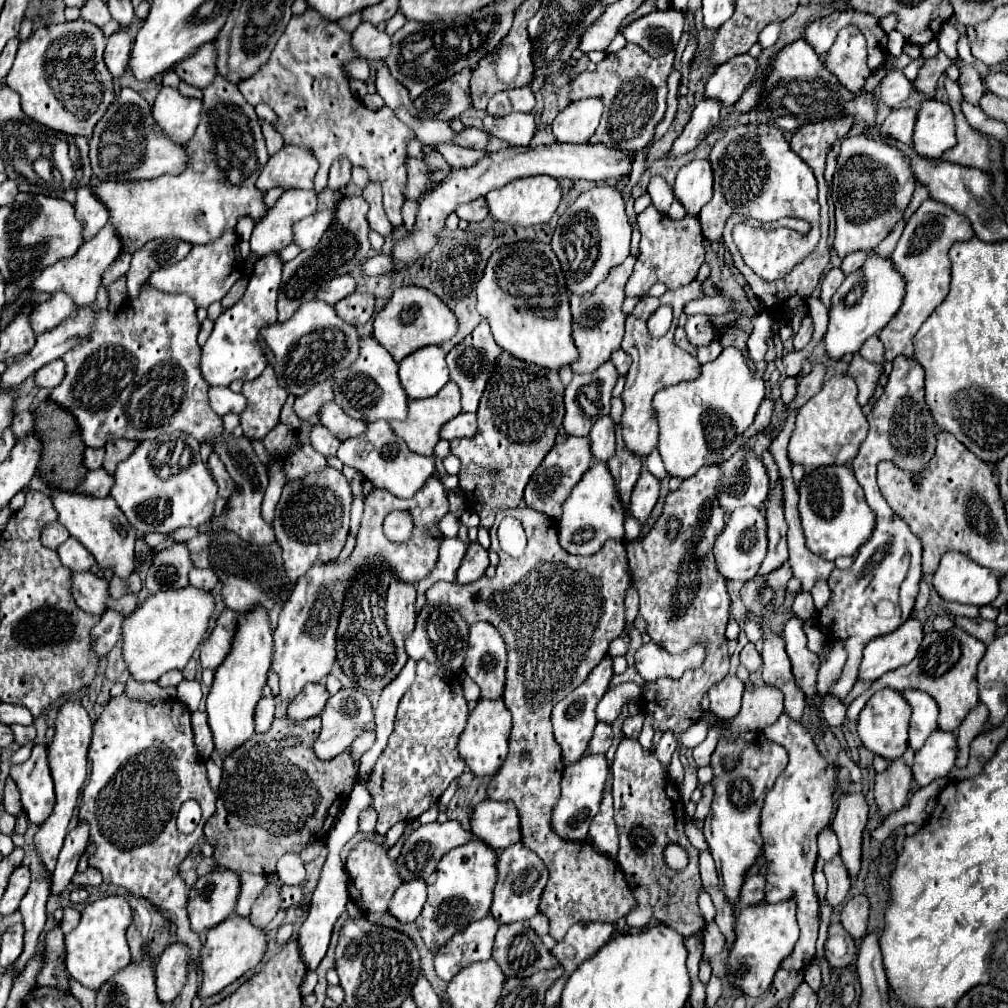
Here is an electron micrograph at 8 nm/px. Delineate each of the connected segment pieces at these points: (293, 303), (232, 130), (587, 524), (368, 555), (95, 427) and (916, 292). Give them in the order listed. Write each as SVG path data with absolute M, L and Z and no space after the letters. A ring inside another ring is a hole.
M341 197L335 221L327 229L323 239L315 247L301 251L293 261L283 265L283 281L281 281L279 299L277 299L279 321L291 319L291 315L297 311L297 307L305 301L313 301L317 291L325 283L329 283L329 279L351 273L353 269L361 267L361 263L369 257L371 245L367 239L367 235L369 235L367 211L369 211L369 203L365 203L363 197Z
M217 75L215 81L203 89L203 113L201 123L193 135L193 139L187 143L189 153L189 165L181 175L161 175L157 179L149 181L127 181L127 183L115 183L115 181L97 181L93 185L97 197L109 207L109 221L113 223L117 235L121 237L123 249L127 253L137 251L147 241L157 237L177 237L191 245L205 245L213 239L219 239L225 231L237 229L237 221L241 215L251 217L253 225L257 225L265 211L269 207L265 205L263 197L265 193L257 191L257 175L261 173L261 167L265 165L267 149L261 135L261 123L255 115L255 109L243 99L241 91L235 83L229 83L225 77Z
M593 463L565 501L563 517L559 521L561 547L573 555L593 555L605 541L625 539L625 519L627 509L621 507L621 499L617 499L617 483L613 483L607 463Z
M431 477L411 499L399 499L385 489L373 487L373 495L365 499L363 519L355 537L355 549L341 563L329 561L311 567L307 575L297 581L297 587L279 613L279 623L273 631L275 645L271 669L279 675L279 697L283 701L293 701L307 683L323 681L337 663L337 623L343 613L343 601L351 589L351 583L369 573L373 565L387 567L391 575L403 583L419 583L429 577L429 571L433 571L437 565L437 551L443 539L439 521L445 517L445 513L449 513L449 499L439 477ZM395 509L409 511L415 521L411 541L403 545L389 543L381 529L383 517Z
M143 289L135 301L127 305L121 315L109 315L107 293L99 291L99 301L93 305L99 317L93 325L89 339L83 339L75 349L63 355L67 375L61 385L51 393L51 399L63 409L69 409L79 427L83 441L89 447L105 447L109 439L157 439L157 435L169 435L183 431L193 435L199 443L205 443L223 431L223 421L209 407L209 383L201 375L201 347L197 343L199 321L195 315L195 303L189 295L167 295L153 289Z
M923 201L921 207L911 215L909 223L905 225L905 231L891 253L891 261L895 269L905 277L907 281L907 293L901 305L901 311L889 321L889 327L879 333L881 343L885 345L885 361L893 361L899 355L913 357L913 337L923 325L923 321L933 313L937 305L943 303L945 295L949 293L949 281L951 281L951 261L947 257L949 249L957 241L969 241L973 237L973 229L969 225L969 219L953 209L945 207L937 201Z

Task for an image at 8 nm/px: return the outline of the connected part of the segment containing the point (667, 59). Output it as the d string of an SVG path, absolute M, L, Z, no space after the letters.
M625 45L619 53L607 55L595 73L583 71L571 81L571 101L583 97L601 97L605 103L601 125L593 135L593 143L603 143L607 147L629 149L637 153L643 149L655 131L655 125L665 115L667 99L667 77L674 67L675 53L669 51L661 57L651 57L647 51L637 49L635 45Z

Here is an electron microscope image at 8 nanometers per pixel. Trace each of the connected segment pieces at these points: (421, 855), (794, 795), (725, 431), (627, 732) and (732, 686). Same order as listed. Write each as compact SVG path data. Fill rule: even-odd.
M447 821L447 823L427 823L427 825L421 825L417 831L413 831L403 847L401 847L401 853L397 857L397 869L403 877L403 881L411 881L411 879L427 879L435 869L437 869L437 863L441 861L441 857L445 853L449 853L451 849L459 847L459 845L465 845L469 843L473 837L473 833L469 829L465 829L459 821Z
M783 715L765 729L765 737L779 743L789 753L789 765L775 781L773 789L767 793L761 811L761 835L763 835L763 855L767 857L767 903L795 899L797 901L797 921L801 927L801 937L793 953L781 963L787 971L801 971L815 957L815 941L819 933L819 899L813 891L813 869L817 861L817 835L821 829L831 825L833 811L833 791L837 787L837 769L827 763L811 739L811 733L803 723L793 723L789 715Z
M725 347L715 361L701 365L697 379L657 391L653 399L659 419L657 449L667 471L687 479L705 465L727 461L743 445L743 435L763 397L765 381L749 369L743 353L735 347Z
M637 714L634 717L627 717L625 727L623 727L623 735L625 735L625 737L633 737L633 739L637 739L639 733L641 733L642 727L643 718L641 715Z
M725 677L717 685L709 689L709 699L711 699L711 711L717 715L717 719L731 719L737 715L739 705L741 705L741 693L743 693L743 683L737 677Z

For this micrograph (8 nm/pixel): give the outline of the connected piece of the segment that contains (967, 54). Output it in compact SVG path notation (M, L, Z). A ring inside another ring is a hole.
M963 35L959 38L957 42L957 51L959 57L976 69L980 76L983 76L987 73L988 67L973 57L969 45L968 35Z

